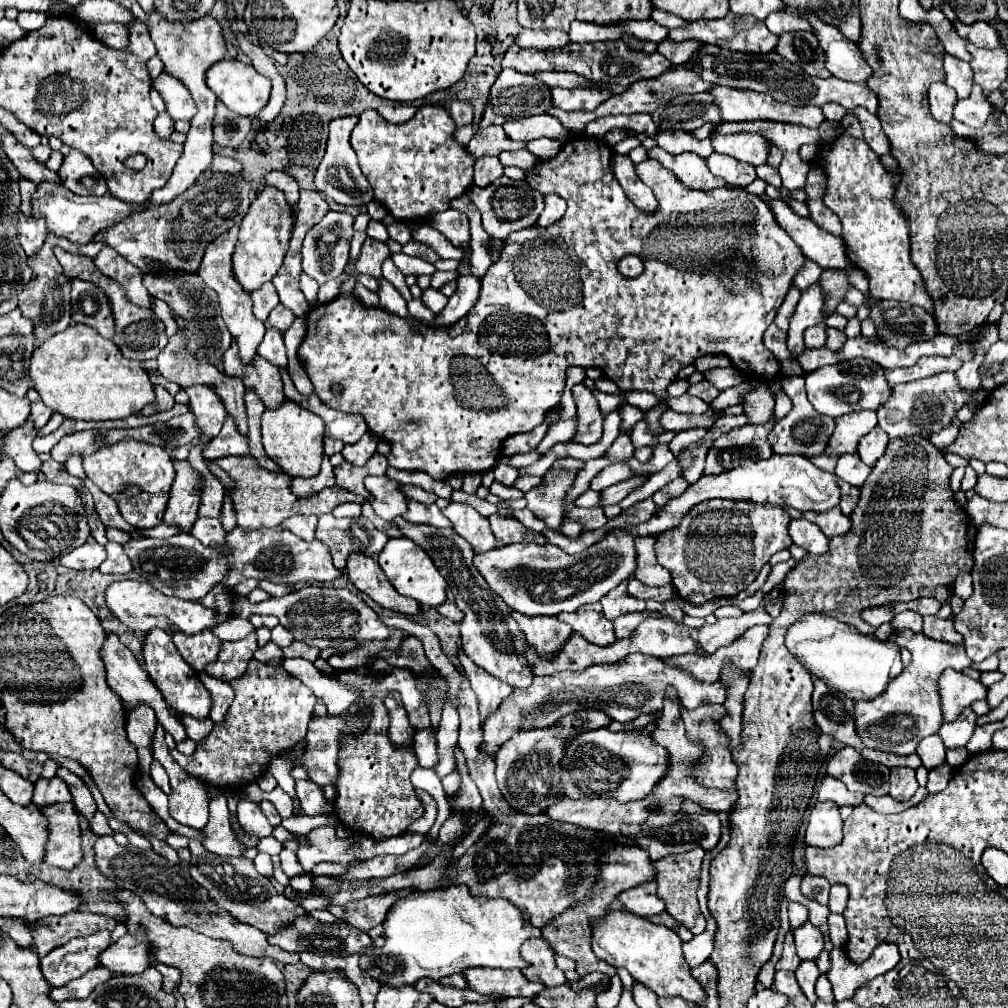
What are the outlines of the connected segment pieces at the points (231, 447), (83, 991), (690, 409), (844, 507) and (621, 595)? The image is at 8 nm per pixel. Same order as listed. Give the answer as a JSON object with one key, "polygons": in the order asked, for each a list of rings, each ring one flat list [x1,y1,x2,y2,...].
{"polygons":[[[227,420,223,424,219,436,215,436,203,448,205,460,217,460,221,456,241,456,241,454,249,454,247,452,247,438,237,432,233,420]],[[97,966,97,968,89,970,89,972,85,972,81,978,71,980,71,982,65,984,65,986,51,988,49,996,51,996,51,1000,57,1000,57,1002,69,1000,69,998,87,998,97,984,103,984,103,982,107,982,109,978,113,978,111,972,107,972,107,970,103,970,103,968]],[[683,394,679,398,669,396,666,403,671,410,685,412,685,414,705,414,709,410,709,404,705,404,701,398,695,398,691,394]],[[839,482,839,488,841,488,841,504,839,504,839,508,841,508,841,512,845,516,849,516,853,512,853,508,857,506,857,502,859,502,859,488,855,488,851,484,845,484,845,482]],[[625,580,615,588,615,592,609,592,603,600,601,600,601,606,603,606,603,612,607,614,609,620,615,620,623,614,629,614,629,612,643,612,645,610,645,602,643,600,637,600,637,598,629,598,627,596,627,585,629,580]]]}

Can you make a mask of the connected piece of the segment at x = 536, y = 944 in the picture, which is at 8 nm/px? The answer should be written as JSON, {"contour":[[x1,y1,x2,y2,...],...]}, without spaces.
{"contour":[[527,940,527,944,523,944,523,958,531,962,531,966,523,970,527,980,541,982,545,986,561,986,567,982,565,974,555,966,553,950,543,940]]}

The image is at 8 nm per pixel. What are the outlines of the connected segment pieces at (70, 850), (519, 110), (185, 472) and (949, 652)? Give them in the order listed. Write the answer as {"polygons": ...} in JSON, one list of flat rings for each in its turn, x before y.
{"polygons":[[[69,802,43,806,43,816,47,818,49,840,45,844,45,862,57,868,71,870,81,858,81,830,79,830,79,814,75,806]],[[503,68,499,78,495,80,495,84,491,86,489,102,485,106,485,112,483,112,483,118,481,118,479,126,487,128,491,124,503,124,503,122,515,120,515,118,543,114,549,108,549,104,551,104,551,90,547,90,547,86,541,84,539,80,535,80,535,76,519,74,515,70]],[[173,462,177,476,169,492,167,510,163,516,165,524,175,524,183,532,189,532,193,522,197,520,197,508,199,508,199,496,195,496,195,488,199,486,199,476,195,476,195,470,189,468,187,462]],[[897,630,891,634,889,640,911,652,911,664,889,684,887,692,883,692,873,700,855,704,855,724,863,744,867,744,869,748,909,756,915,752,917,744,923,738,935,734,943,724,943,712,937,688,941,672,947,668,959,672,967,668,971,660,967,660,965,648,961,644,937,642,911,630]]]}

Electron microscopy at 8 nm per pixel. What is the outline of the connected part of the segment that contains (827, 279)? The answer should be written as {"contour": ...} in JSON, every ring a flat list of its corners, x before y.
{"contour":[[825,270,821,276,821,284,827,294,827,314,833,314,849,288,847,274,841,270]]}

